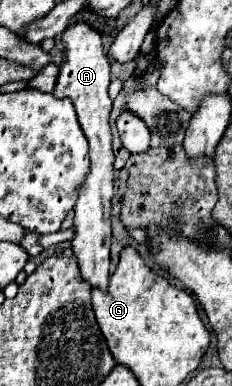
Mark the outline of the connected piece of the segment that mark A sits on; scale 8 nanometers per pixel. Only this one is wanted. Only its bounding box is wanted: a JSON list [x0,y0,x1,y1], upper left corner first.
[52,20,114,290]

